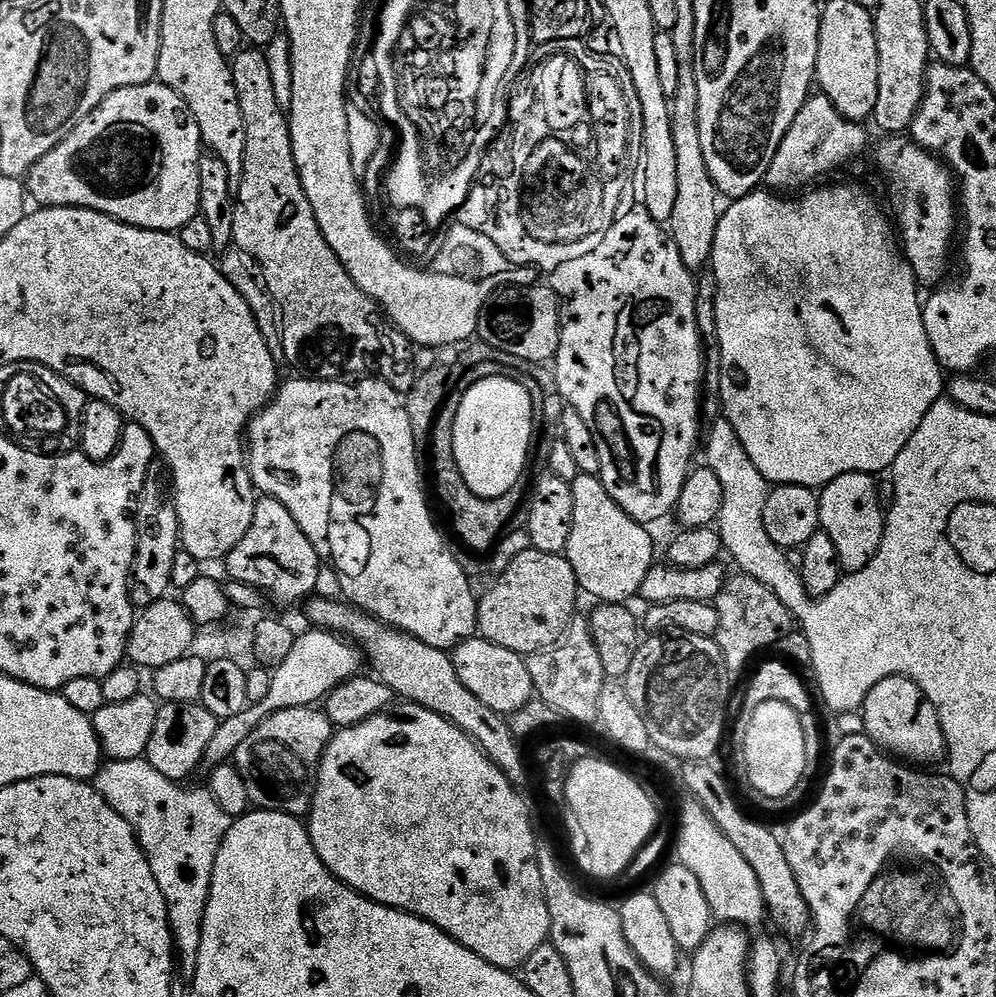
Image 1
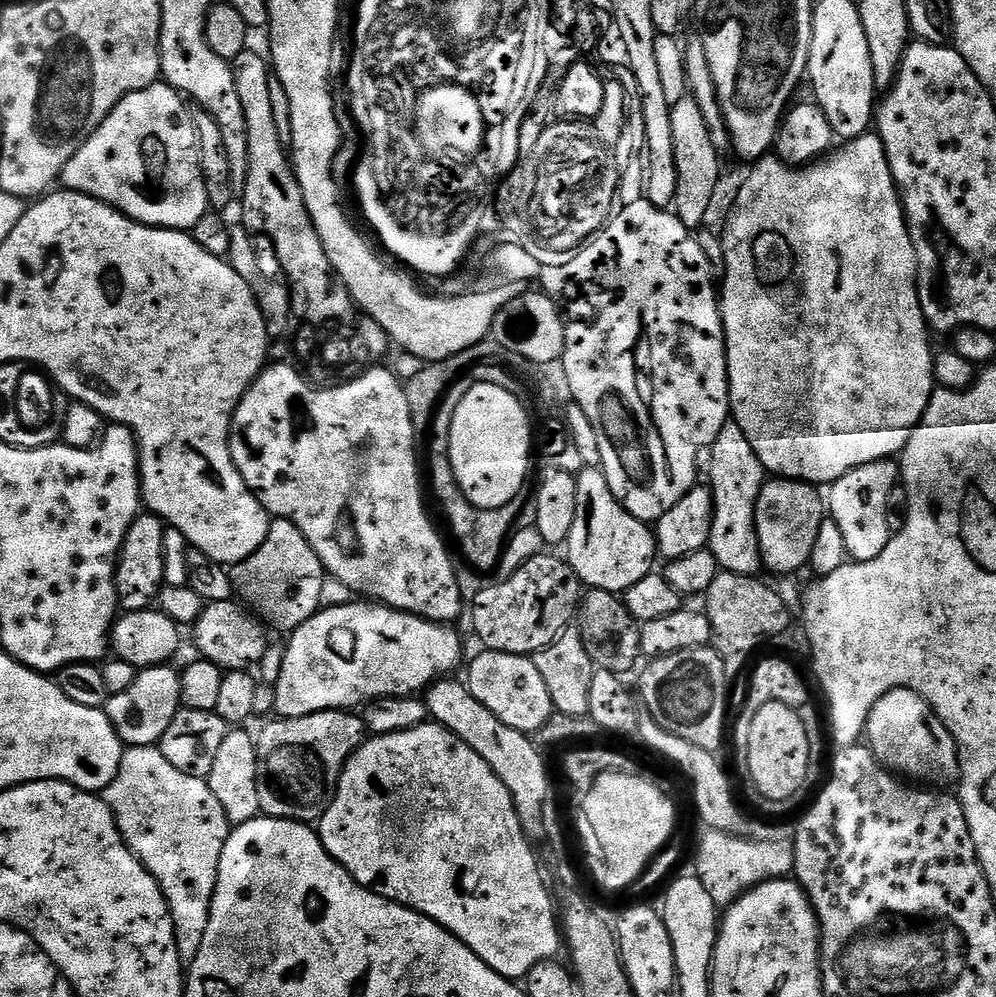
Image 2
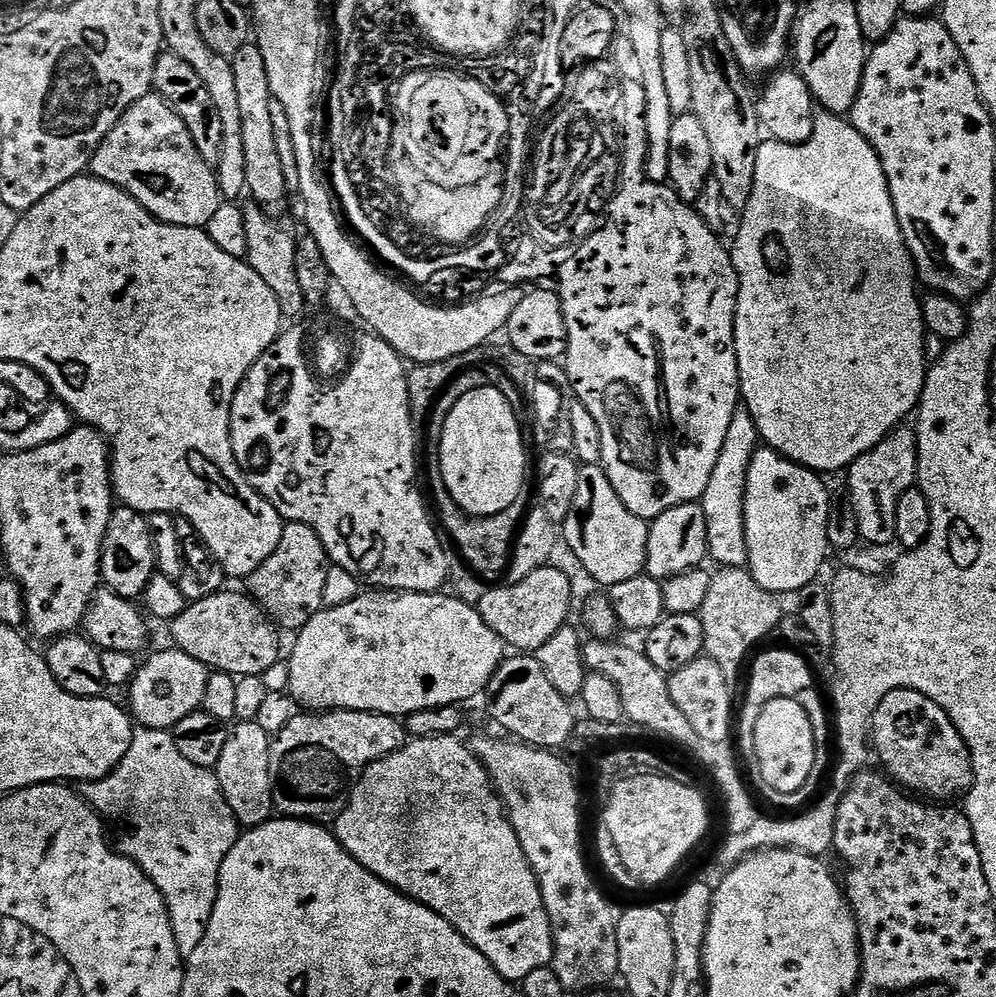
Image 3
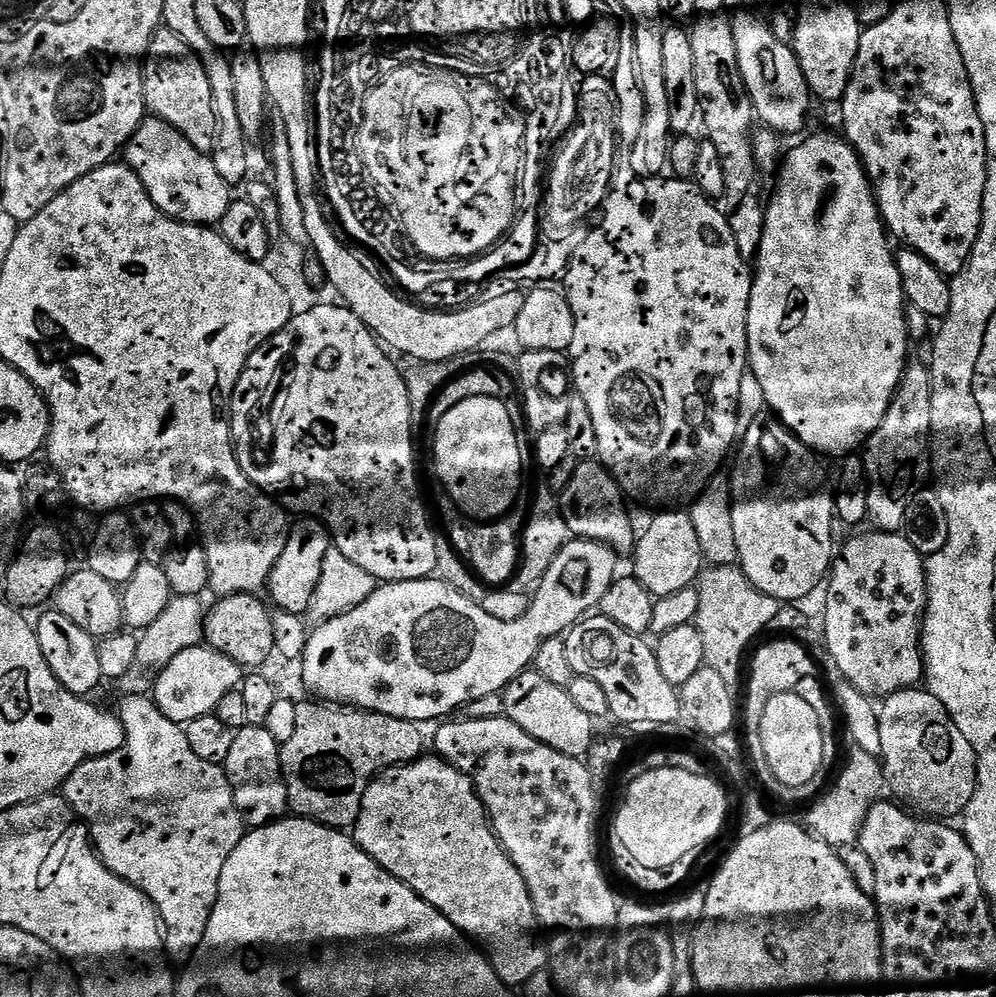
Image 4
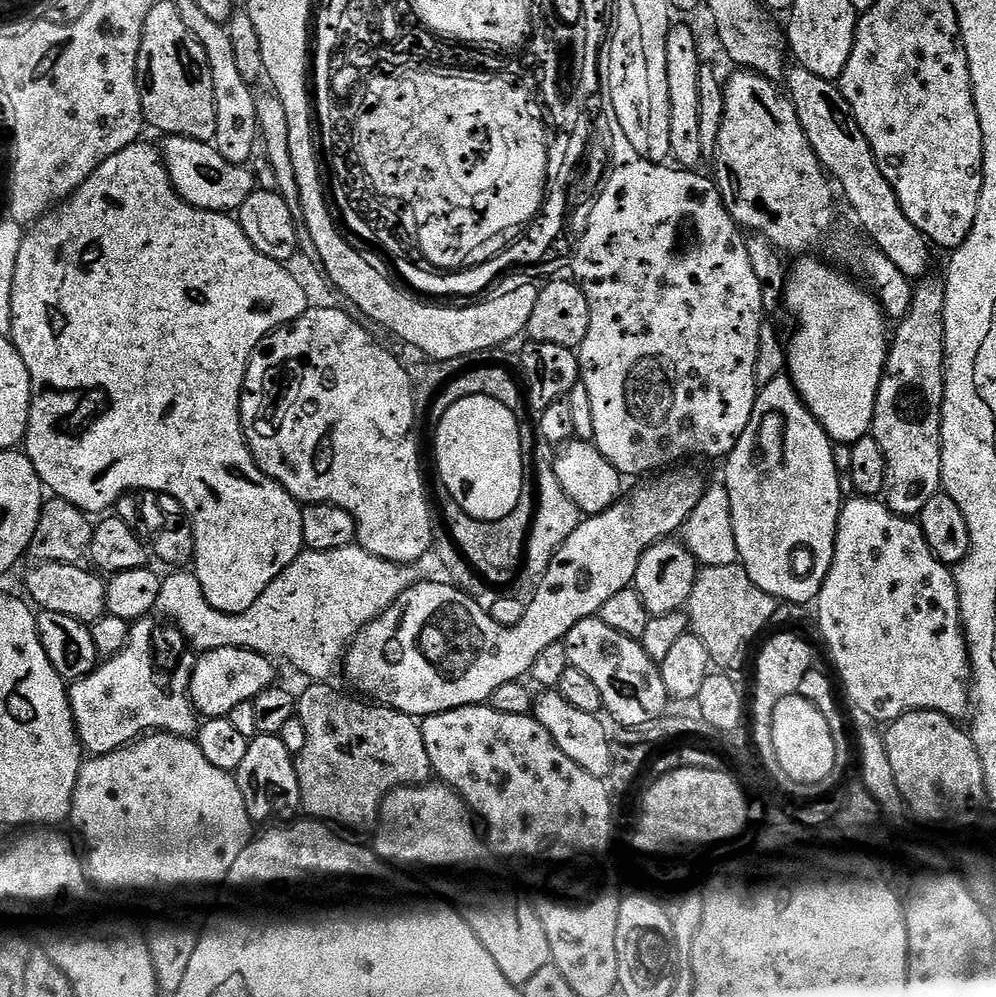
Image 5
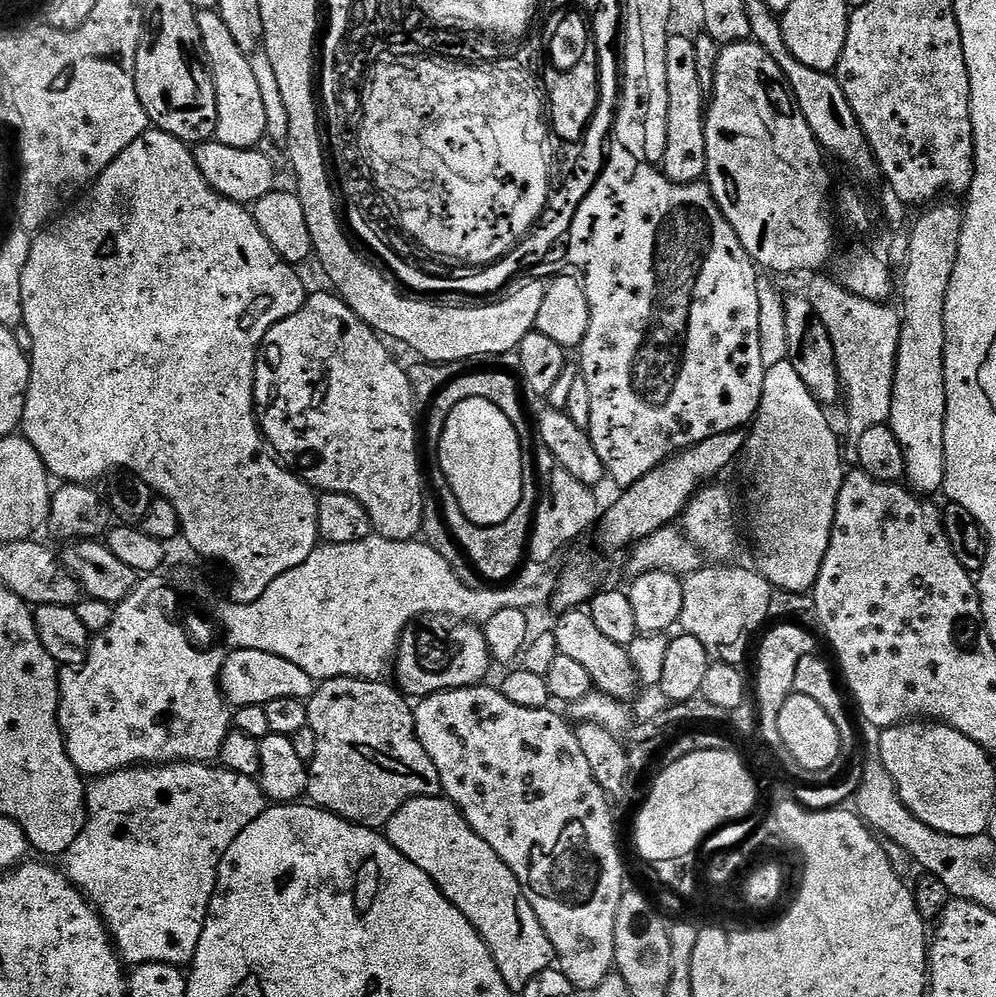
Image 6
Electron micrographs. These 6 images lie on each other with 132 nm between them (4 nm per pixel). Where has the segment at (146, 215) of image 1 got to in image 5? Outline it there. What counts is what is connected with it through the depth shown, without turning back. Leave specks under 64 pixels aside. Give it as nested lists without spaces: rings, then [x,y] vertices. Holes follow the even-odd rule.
[[[165,135],[163,140],[162,155],[164,163],[168,165],[174,190],[190,206],[207,212],[235,214],[257,187],[251,167],[226,162],[226,158],[222,158],[222,154],[218,154],[218,150],[209,141],[169,135]]]

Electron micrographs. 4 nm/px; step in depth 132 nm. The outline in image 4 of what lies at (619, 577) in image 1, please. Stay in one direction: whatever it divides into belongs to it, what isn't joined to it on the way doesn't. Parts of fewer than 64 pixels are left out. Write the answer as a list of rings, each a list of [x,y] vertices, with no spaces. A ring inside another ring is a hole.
[[[599,462],[577,463],[570,482],[559,497],[560,506],[568,523],[569,533],[582,540],[596,540],[617,554],[631,553],[638,539],[637,529],[632,529],[632,520],[624,509],[625,497],[612,473]]]

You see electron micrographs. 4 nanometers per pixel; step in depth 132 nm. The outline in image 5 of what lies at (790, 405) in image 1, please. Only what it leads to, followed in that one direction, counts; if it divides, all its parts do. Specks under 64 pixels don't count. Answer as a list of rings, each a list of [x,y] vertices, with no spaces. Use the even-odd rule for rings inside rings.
[[[808,254],[797,259],[800,261],[793,268],[791,265],[786,276],[783,299],[796,315],[796,329],[786,340],[786,375],[791,378],[801,402],[808,407],[810,414],[814,414],[814,418],[818,418],[833,445],[850,446],[872,431],[878,390],[888,361],[890,324],[875,295],[859,279],[814,257]]]

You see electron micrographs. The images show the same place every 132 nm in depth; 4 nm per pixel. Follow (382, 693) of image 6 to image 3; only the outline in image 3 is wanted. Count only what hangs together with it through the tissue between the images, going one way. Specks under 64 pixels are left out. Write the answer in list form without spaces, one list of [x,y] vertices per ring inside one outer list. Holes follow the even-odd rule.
[[[343,710],[297,714],[272,740],[270,778],[275,811],[288,818],[331,825],[347,806],[348,793],[360,775],[375,760],[399,752],[405,743],[405,725],[395,716]]]

